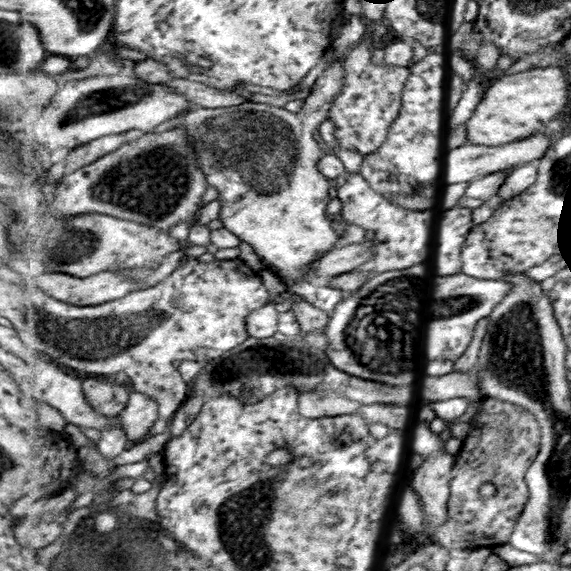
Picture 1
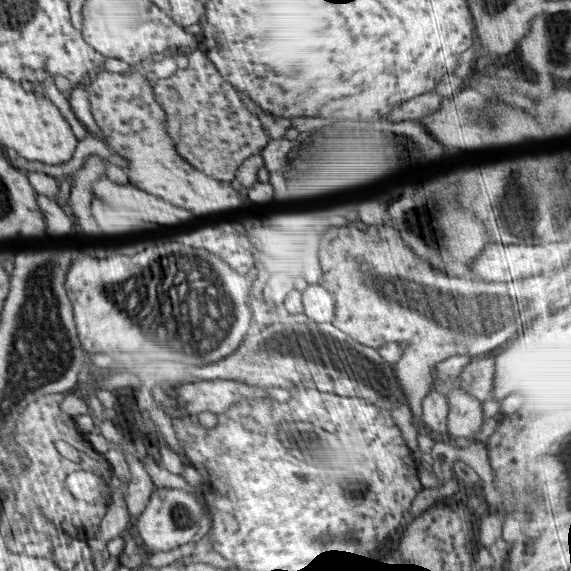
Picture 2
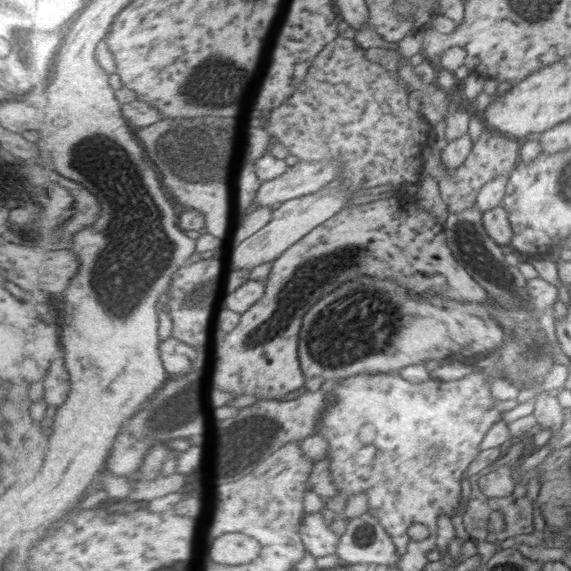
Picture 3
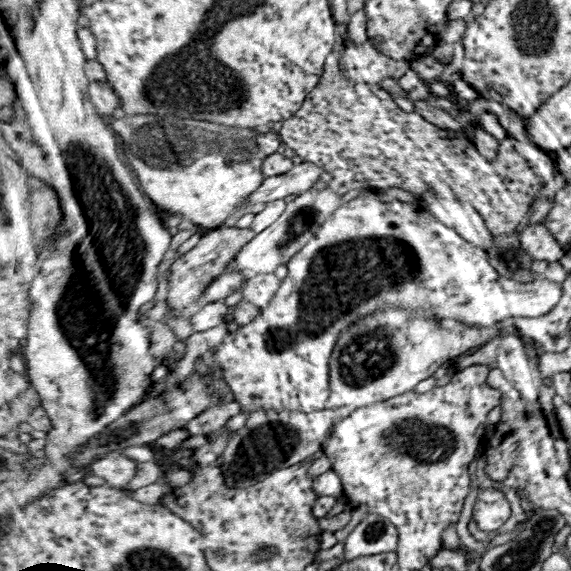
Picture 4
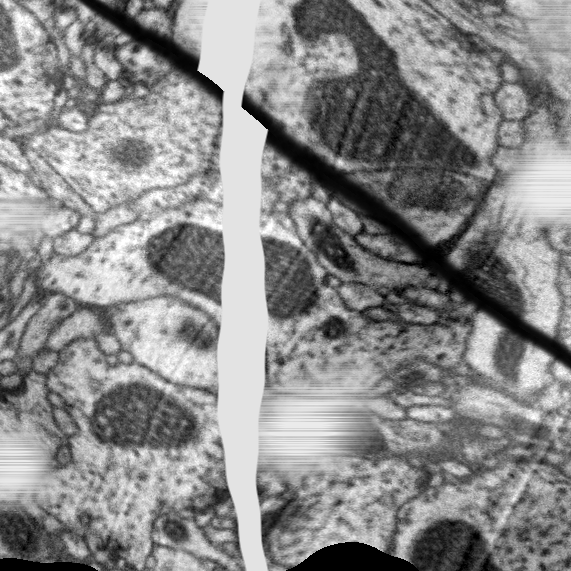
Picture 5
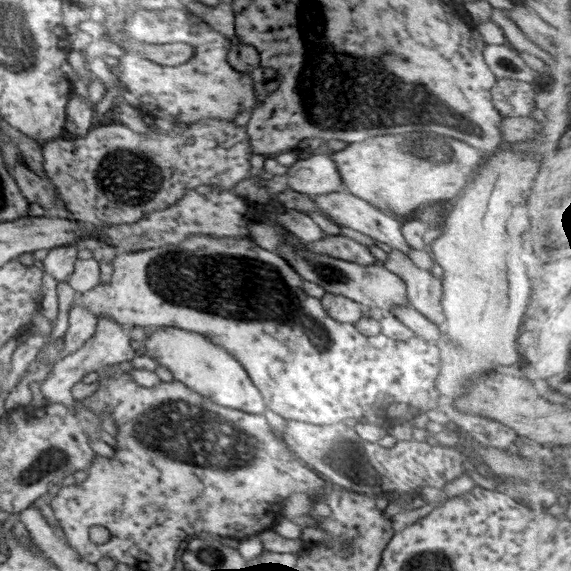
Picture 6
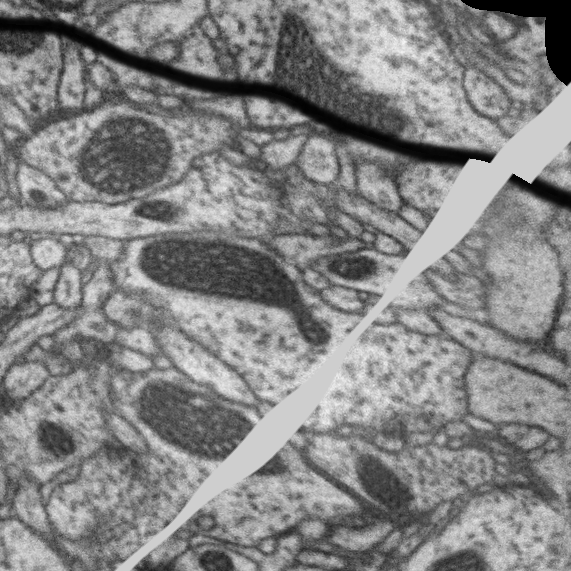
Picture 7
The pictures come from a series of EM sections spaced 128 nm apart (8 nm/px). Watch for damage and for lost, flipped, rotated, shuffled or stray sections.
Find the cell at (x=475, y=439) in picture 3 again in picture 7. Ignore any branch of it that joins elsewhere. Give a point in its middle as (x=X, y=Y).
(x=201, y=450)

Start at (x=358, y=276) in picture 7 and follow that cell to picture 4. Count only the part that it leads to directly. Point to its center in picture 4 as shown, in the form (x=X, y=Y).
(x=302, y=214)

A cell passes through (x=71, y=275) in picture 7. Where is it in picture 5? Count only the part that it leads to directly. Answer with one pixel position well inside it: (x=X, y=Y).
(x=56, y=309)

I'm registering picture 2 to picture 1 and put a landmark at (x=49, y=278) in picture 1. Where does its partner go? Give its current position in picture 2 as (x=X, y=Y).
(x=528, y=251)

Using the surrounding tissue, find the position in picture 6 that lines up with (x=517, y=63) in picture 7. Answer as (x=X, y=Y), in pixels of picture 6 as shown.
(x=548, y=69)

